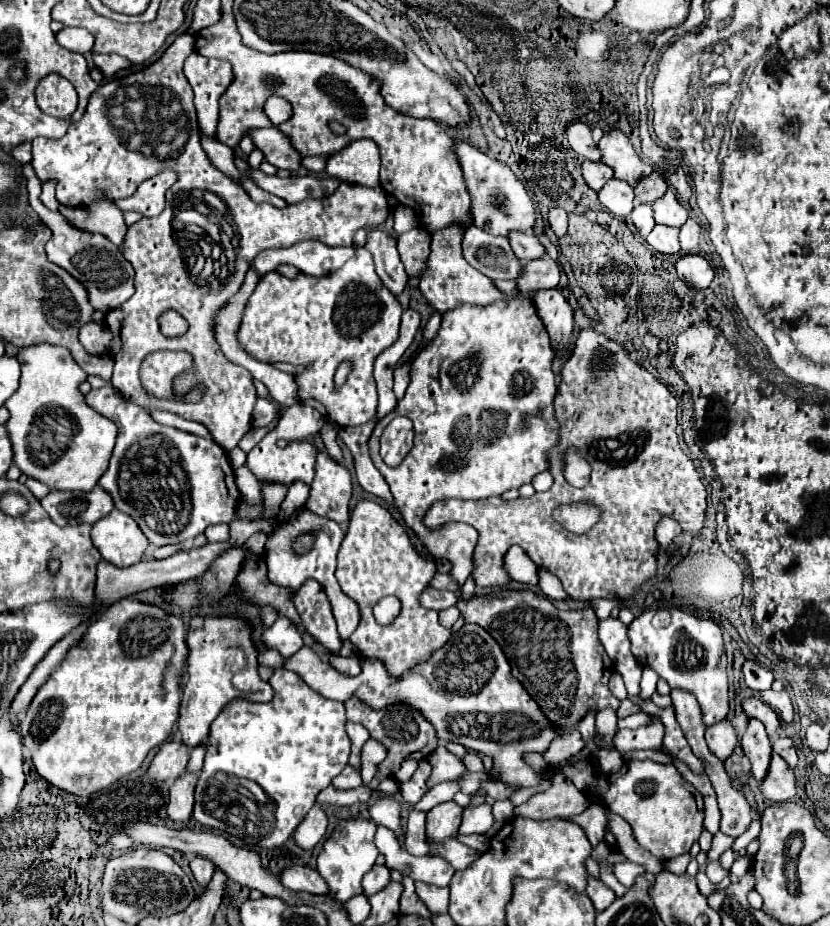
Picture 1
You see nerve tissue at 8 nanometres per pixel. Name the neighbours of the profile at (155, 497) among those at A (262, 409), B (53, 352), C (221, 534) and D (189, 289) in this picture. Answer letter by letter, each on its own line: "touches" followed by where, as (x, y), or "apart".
A: apart
B: touches (116, 435)
C: touches (213, 524)
D: touches (126, 397)

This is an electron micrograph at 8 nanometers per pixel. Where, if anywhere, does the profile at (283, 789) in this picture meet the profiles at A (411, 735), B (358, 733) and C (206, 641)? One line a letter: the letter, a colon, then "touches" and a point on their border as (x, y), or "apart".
A: touches (345, 711)
B: touches (349, 740)
C: touches (244, 699)

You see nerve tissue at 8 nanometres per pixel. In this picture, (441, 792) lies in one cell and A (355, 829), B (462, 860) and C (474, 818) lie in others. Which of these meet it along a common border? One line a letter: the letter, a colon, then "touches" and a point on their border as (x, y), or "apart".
A: apart
B: touches (438, 804)
C: apart

